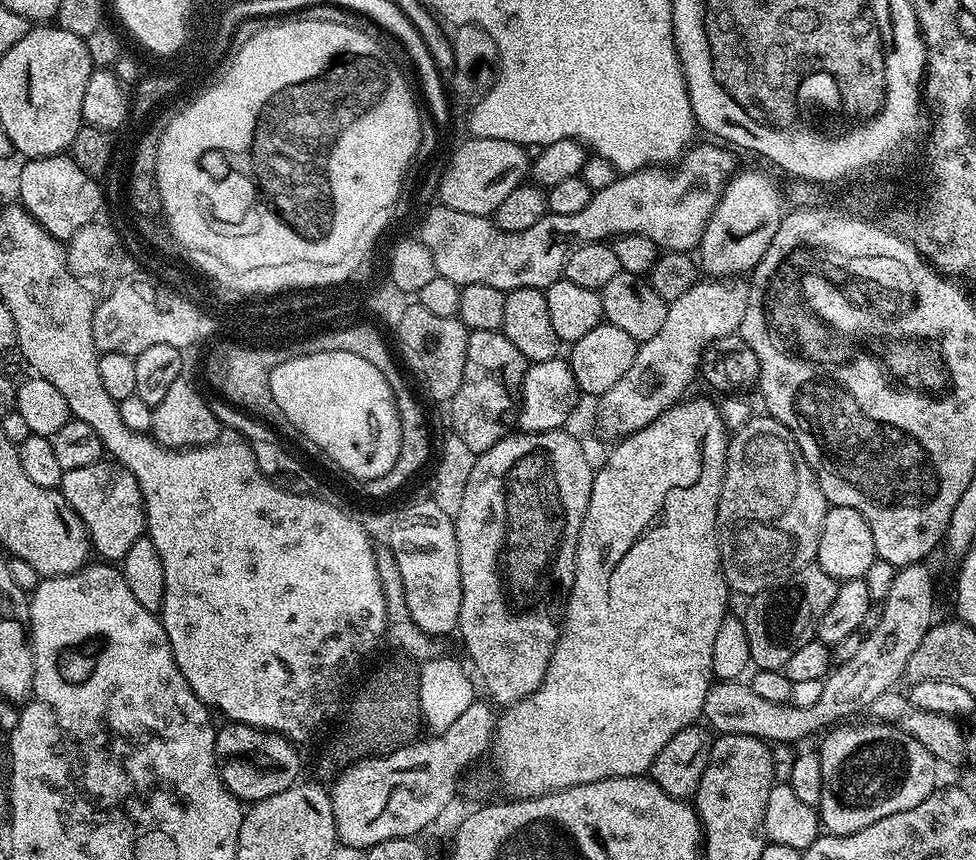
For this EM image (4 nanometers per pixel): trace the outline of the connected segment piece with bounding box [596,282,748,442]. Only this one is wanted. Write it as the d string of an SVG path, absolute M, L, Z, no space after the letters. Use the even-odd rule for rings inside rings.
M698 282L682 298L671 301L666 323L654 338L643 341L636 349L634 366L604 396L599 397L596 408L596 428L611 442L642 430L668 408L673 408L684 392L697 379L701 371L703 354L724 336L739 329L746 314L748 289L731 288L728 282Z

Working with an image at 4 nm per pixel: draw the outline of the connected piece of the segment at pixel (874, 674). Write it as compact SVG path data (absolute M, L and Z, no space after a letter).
M909 564L899 569L881 603L882 612L874 628L861 639L857 653L849 661L833 667L824 678L817 704L794 707L759 697L749 683L715 681L708 688L702 716L719 735L746 734L770 744L795 744L804 736L821 733L822 728L841 723L848 716L867 711L880 694L891 691L906 673L916 647L934 623L934 588L927 565Z

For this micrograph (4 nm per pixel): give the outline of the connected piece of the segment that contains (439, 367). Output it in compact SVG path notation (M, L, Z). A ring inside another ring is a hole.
M418 302L407 305L405 313L395 322L394 329L397 344L395 347L403 367L420 379L420 384L430 399L447 405L454 398L454 394L458 394L458 386L462 386L470 329L456 316L442 318L439 314L426 310L426 306Z

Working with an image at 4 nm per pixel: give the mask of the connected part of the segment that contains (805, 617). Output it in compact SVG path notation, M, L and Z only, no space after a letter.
M809 566L786 578L786 582L777 588L770 588L767 592L760 592L751 597L745 603L748 605L742 613L746 635L749 638L751 663L757 669L783 670L786 662L790 662L791 656L801 646L806 646L806 642L814 639L822 614L826 614L826 610L830 610L830 602L834 602L837 587L837 580L826 574L826 570Z

